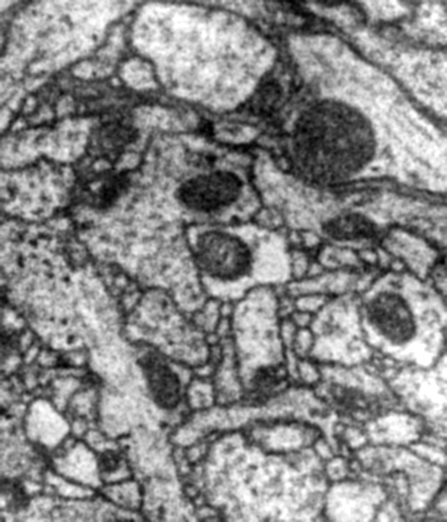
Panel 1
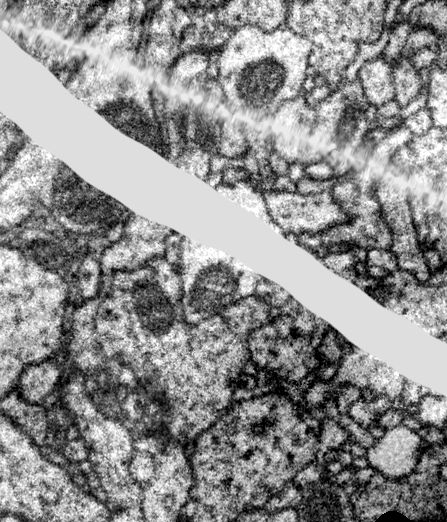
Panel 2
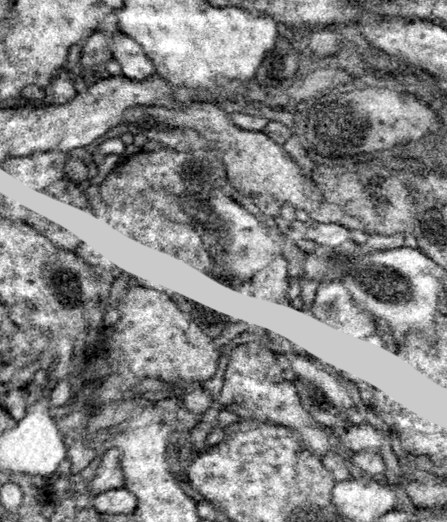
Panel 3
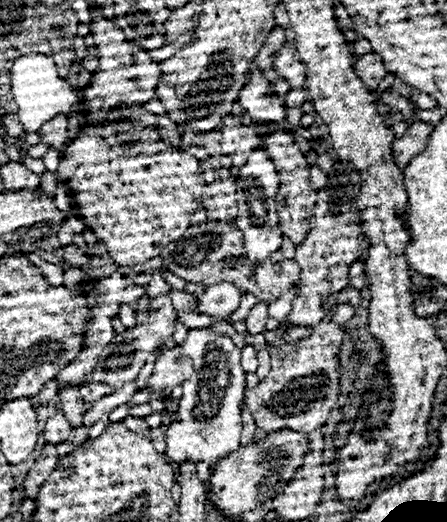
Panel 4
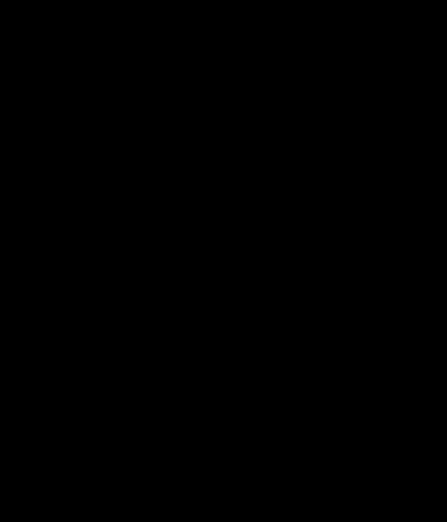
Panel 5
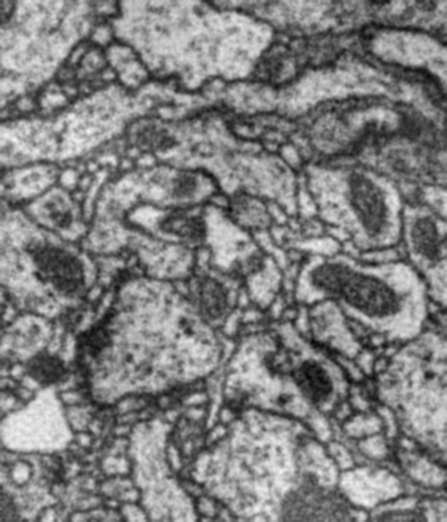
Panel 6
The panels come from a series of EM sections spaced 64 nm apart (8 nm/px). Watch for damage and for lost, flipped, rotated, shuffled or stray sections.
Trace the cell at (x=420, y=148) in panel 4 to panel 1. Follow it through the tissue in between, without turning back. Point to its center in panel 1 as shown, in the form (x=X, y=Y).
(x=137, y=75)

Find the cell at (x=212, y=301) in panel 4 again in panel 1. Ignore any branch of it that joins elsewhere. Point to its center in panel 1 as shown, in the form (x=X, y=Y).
(x=255, y=326)

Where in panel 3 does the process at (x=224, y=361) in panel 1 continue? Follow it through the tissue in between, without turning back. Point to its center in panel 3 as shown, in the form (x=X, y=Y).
(x=255, y=389)

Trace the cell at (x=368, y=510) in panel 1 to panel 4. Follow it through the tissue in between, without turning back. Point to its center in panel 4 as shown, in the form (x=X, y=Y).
(x=16, y=425)

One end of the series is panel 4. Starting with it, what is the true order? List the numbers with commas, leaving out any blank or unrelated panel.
4, 6, 3, 2, 1

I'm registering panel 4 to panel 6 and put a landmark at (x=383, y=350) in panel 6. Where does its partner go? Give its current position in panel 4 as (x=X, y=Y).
(x=150, y=428)

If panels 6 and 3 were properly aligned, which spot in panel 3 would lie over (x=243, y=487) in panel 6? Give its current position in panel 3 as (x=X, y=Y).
(x=242, y=490)

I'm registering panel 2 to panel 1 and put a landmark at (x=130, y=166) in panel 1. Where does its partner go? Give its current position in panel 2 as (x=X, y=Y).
(x=134, y=378)

